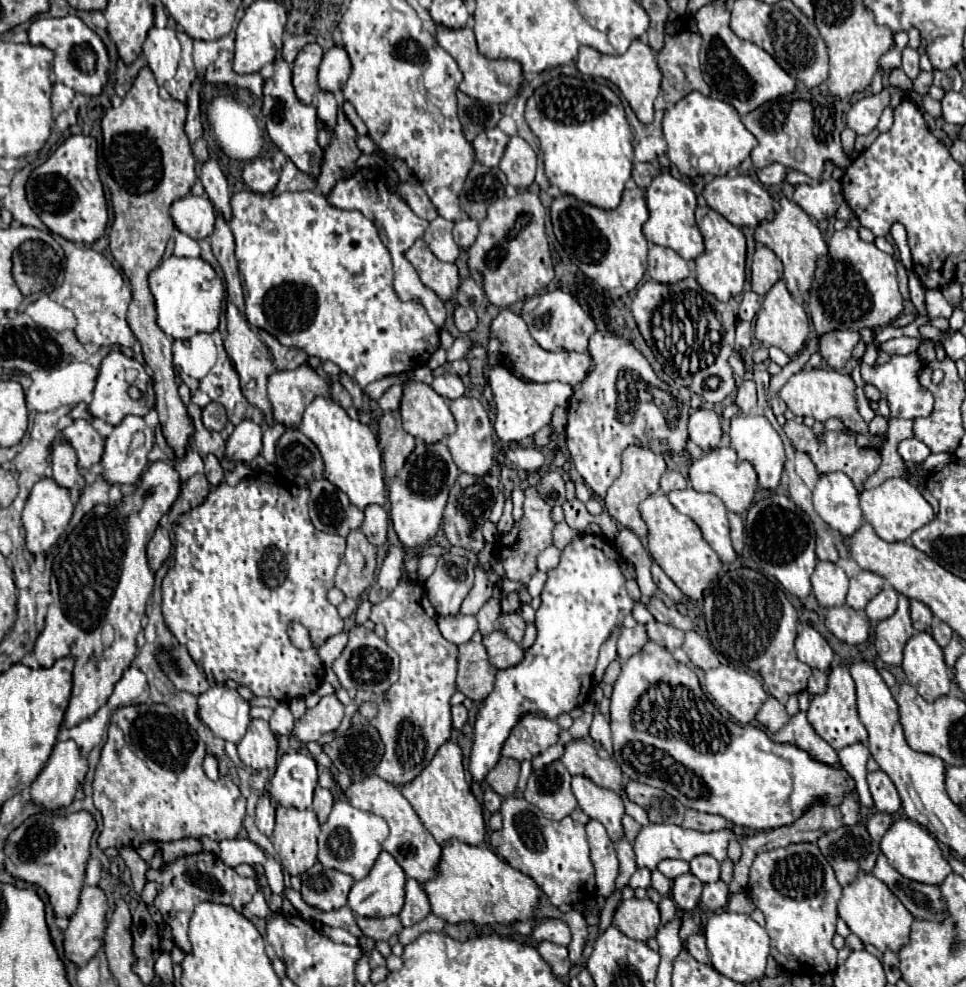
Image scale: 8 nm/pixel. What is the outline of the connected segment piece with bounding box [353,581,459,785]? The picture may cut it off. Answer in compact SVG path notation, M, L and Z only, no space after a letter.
M399 581L385 601L373 605L369 619L373 623L383 623L387 631L385 641L399 655L401 669L399 681L387 691L387 699L373 693L357 693L355 705L375 701L379 713L371 721L355 713L353 723L371 723L381 733L385 755L373 773L393 785L403 785L429 765L431 757L451 735L449 699L455 693L459 651L455 643L449 643L441 635L437 613L427 599L425 587L417 581Z

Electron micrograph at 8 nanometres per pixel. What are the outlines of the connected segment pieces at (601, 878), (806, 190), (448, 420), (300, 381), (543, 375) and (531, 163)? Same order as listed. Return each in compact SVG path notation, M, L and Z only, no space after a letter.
M595 819L587 823L587 835L591 845L591 861L595 865L597 895L607 901L615 891L615 877L619 873L619 861L613 849L613 841L609 839L605 827Z
M829 179L813 185L797 185L793 193L793 201L813 219L817 221L829 219L843 203L841 183L835 179Z
M407 381L403 387L401 419L403 419L403 429L413 437L421 437L425 443L437 443L455 431L455 419L449 411L449 401L437 395L431 385L419 381Z
M299 365L291 371L275 371L269 377L267 391L273 405L273 419L281 425L297 427L305 407L317 395L327 397L327 381L309 365Z
M505 309L501 311L493 323L491 323L491 337L499 339L501 343L501 355L503 359L505 357L511 357L515 359L515 365L517 369L537 381L537 383L547 383L547 381L559 381L559 383L569 383L569 385L579 385L585 377L585 371L589 367L589 357L585 353L577 353L577 351L559 351L559 353L551 353L551 351L545 351L537 345L537 341L531 337L525 321L521 319L521 315L515 315L513 311Z
M511 137L505 149L505 155L499 163L501 171L507 175L507 181L517 189L527 189L535 179L537 157L529 143L521 137Z

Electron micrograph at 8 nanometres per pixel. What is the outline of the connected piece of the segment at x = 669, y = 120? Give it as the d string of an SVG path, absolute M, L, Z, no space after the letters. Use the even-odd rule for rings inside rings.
M697 91L689 93L687 97L683 97L679 103L675 103L665 111L663 135L669 145L667 149L669 159L687 177L705 175L705 173L729 175L749 157L753 147L757 145L757 139L745 129L739 113L731 105L719 99L705 97ZM705 157L711 157L713 161L711 169L701 169L701 159Z

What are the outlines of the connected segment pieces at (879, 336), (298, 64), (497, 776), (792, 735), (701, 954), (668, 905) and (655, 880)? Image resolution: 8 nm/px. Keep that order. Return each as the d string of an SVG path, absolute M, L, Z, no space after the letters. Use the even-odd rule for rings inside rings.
M928 316L926 318L924 317L917 317L914 321L912 321L908 326L905 326L903 328L897 328L894 327L892 324L889 324L887 326L883 326L879 328L875 334L874 334L874 342L876 344L883 343L891 338L895 337L901 337L901 336L907 336L907 337L912 337L912 338L920 338L920 333L919 333L919 324L925 325L925 324L931 324L931 319ZM920 320L920 322L918 322ZM909 326L911 326L909 328Z
M309 43L299 51L293 63L293 87L299 101L305 105L311 105L311 99L319 89L317 69L319 69L321 57L323 57L323 49L317 43Z
M501 757L495 769L487 775L487 783L501 797L509 797L515 793L517 779L519 779L519 761L509 757Z
M799 711L797 715L793 715L789 719L789 723L779 729L777 733L771 735L777 743L791 743L797 745L799 749L805 749L809 755L813 755L817 761L823 761L827 765L837 767L839 765L839 757L835 753L835 749L831 749L831 745L827 745L811 727L811 723L807 721L805 713Z
M695 933L691 937L687 937L685 941L685 947L687 951L699 961L699 963L709 963L709 957L707 957L707 947L705 947L705 937Z
M663 897L663 901L659 903L659 911L661 911L661 925L671 921L675 917L675 913L677 913L677 909L675 909L675 905L673 905L673 901L669 897Z
M653 871L653 877L651 877L651 887L653 887L655 891L659 891L661 895L669 895L669 889L671 889L669 879L667 879L663 873L659 873L659 871Z

